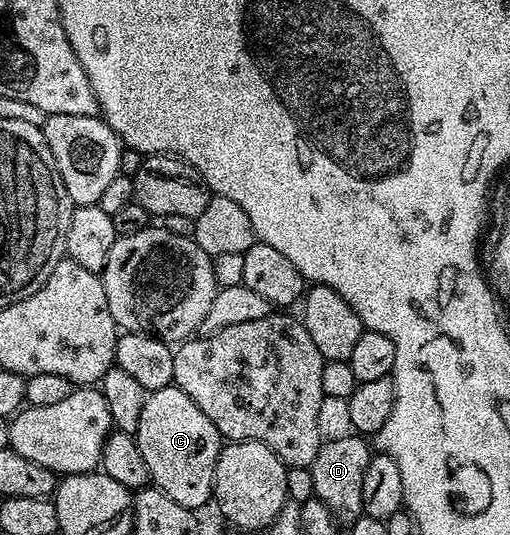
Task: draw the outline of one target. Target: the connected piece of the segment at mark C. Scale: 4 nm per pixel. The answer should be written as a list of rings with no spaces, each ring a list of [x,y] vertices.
[[[175,385],[152,392],[143,405],[135,436],[139,453],[147,461],[152,486],[179,505],[200,509],[213,499],[215,465],[223,446],[221,435],[211,425],[207,413]]]

